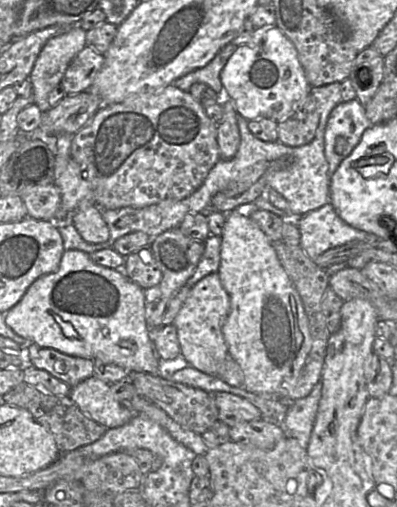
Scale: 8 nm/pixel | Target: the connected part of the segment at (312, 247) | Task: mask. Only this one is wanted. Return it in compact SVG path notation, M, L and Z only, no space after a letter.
M330 202L303 214L297 227L301 236L300 246L312 261L325 251L351 241L375 242L380 239L348 225Z

